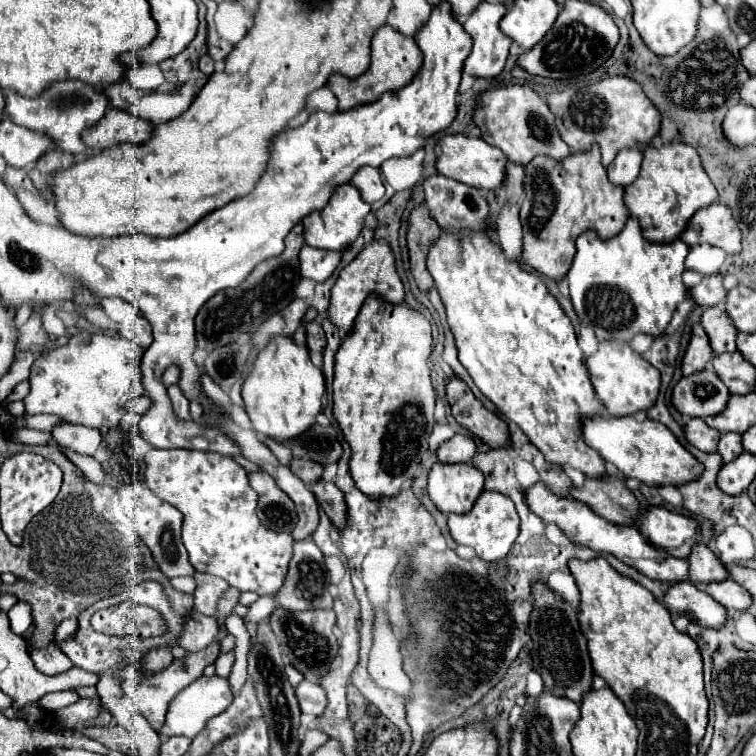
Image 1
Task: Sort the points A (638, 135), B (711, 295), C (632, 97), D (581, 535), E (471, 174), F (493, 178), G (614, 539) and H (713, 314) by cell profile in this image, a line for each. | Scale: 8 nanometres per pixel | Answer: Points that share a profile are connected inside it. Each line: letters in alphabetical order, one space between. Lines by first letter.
A C
B
D G
E F
H

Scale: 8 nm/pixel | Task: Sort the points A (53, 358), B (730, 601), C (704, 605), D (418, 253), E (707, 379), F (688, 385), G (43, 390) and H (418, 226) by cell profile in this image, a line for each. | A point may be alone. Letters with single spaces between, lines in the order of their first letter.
A G
B
C
D H
E F

